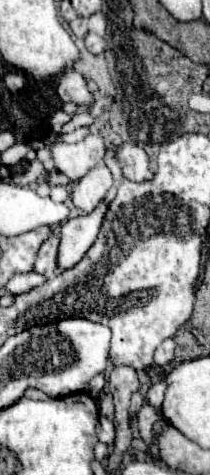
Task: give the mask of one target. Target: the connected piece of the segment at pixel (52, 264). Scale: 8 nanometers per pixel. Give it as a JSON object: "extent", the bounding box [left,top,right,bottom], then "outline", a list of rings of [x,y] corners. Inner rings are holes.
{"extent":[34,236,58,276],"outline":[[[50,236],[38,250],[36,262],[34,262],[34,272],[50,276],[56,272],[56,252],[58,252],[58,236]]]}

